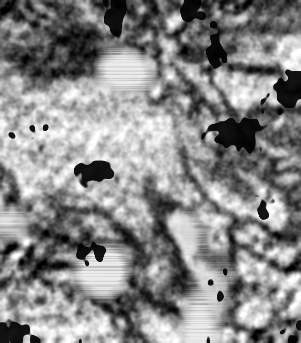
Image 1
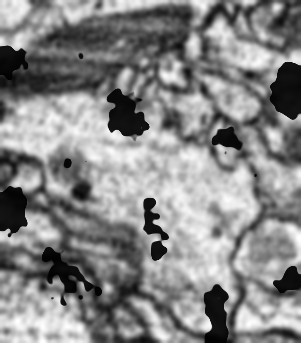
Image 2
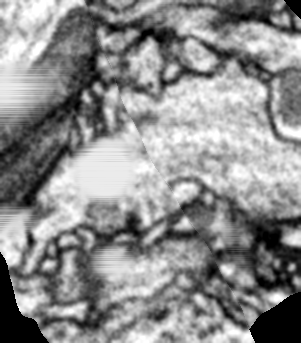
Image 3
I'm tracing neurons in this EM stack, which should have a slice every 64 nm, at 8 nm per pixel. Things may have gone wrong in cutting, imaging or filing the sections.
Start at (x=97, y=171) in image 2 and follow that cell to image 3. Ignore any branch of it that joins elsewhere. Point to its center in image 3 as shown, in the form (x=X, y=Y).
(x=217, y=129)

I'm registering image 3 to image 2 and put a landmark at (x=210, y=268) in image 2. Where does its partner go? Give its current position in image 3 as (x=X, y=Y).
(x=265, y=158)

